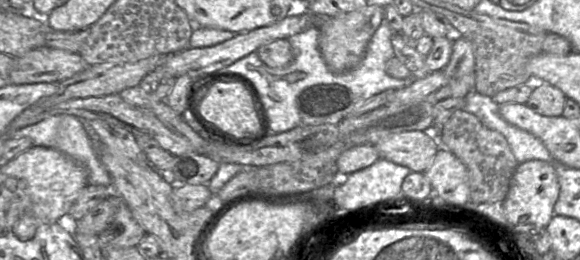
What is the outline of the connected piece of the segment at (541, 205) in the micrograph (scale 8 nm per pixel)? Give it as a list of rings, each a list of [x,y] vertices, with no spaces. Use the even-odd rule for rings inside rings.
[[[542,160],[519,163],[503,201],[505,217],[512,225],[533,224],[538,227],[547,227],[554,215],[554,205],[559,193],[558,177],[552,164]]]

